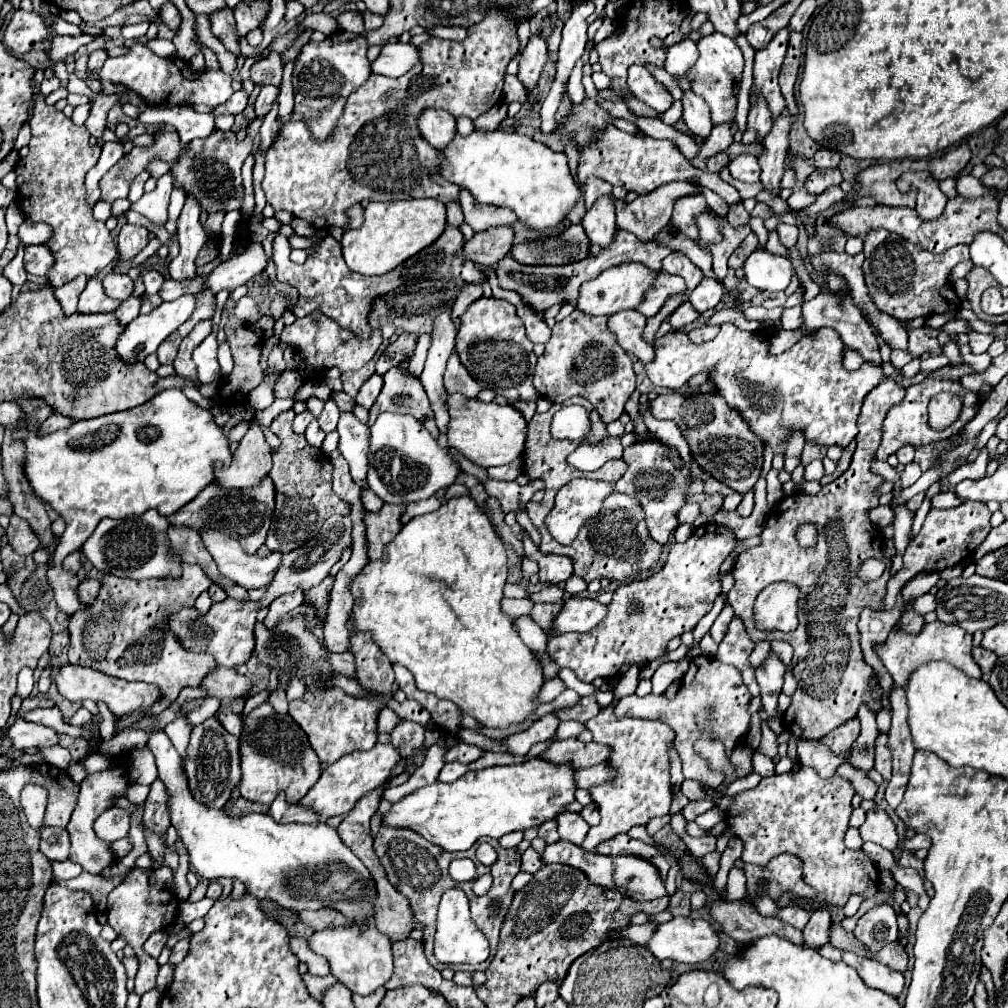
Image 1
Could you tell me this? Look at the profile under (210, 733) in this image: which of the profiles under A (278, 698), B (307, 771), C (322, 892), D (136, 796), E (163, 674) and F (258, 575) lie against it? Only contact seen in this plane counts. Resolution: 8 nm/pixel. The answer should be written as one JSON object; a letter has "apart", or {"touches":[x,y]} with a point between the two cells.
{"A":"apart","B":{"touches":[239,761]},"C":{"touches":[192,793]},"D":"apart","E":"apart","F":"apart"}

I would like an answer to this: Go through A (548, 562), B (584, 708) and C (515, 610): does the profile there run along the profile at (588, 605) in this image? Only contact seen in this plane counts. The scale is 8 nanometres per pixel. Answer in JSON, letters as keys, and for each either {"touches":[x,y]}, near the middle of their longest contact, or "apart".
{"A":"apart","B":"apart","C":"apart"}

